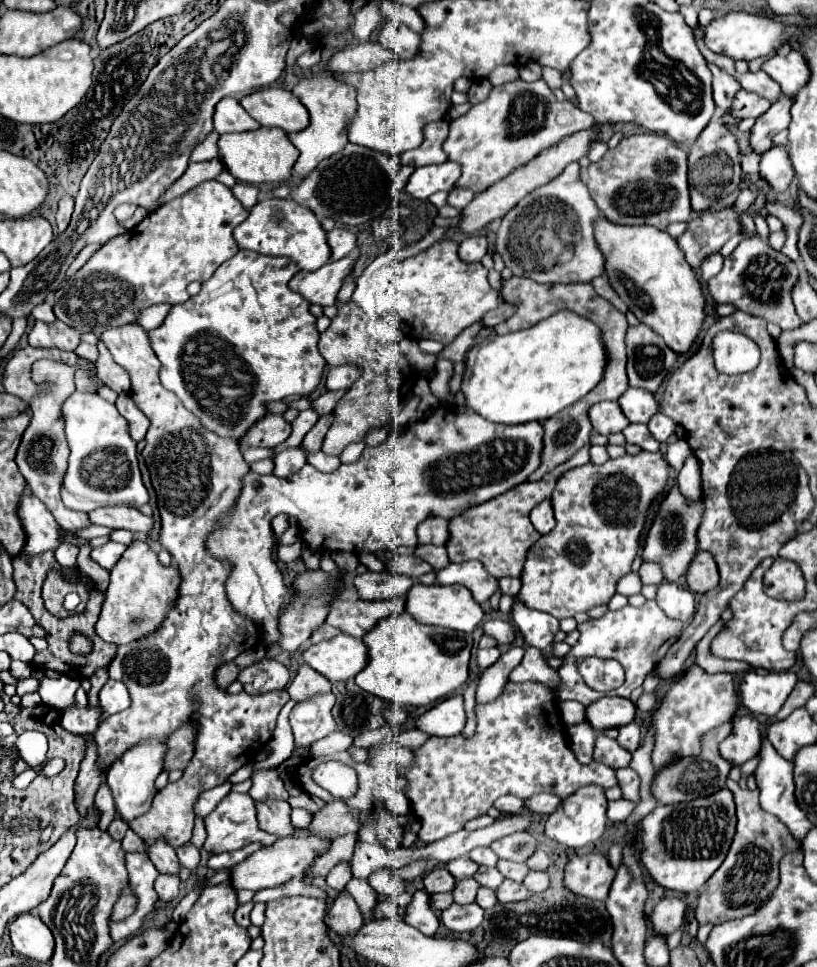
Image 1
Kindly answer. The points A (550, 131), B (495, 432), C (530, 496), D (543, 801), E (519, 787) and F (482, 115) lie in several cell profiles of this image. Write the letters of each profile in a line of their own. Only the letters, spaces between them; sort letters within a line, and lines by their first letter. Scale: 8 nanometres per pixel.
A F
B
C
D
E

